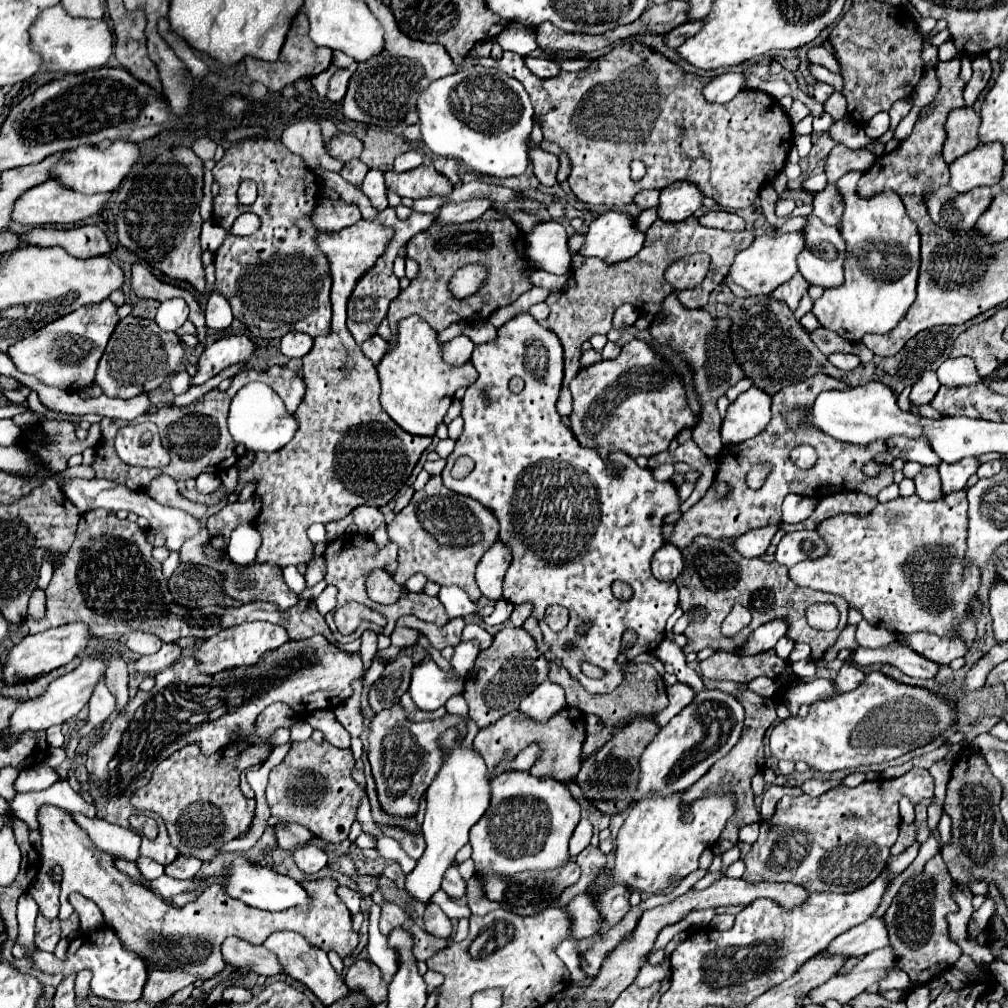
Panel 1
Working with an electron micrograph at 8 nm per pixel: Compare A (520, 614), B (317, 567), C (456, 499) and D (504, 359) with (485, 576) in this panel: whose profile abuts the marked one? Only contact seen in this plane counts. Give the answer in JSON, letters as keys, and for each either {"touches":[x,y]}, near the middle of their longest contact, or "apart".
{"A":"apart","B":"apart","C":{"touches":[477,565]},"D":{"touches":[508,566]}}

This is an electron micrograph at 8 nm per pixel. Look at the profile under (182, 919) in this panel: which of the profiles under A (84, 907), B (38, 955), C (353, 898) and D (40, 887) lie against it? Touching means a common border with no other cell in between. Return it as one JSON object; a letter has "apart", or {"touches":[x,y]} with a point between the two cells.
{"A":{"touches":[97,906]},"B":{"touches":[134,953]},"C":{"touches":[342,901]},"D":{"touches":[59,900]}}

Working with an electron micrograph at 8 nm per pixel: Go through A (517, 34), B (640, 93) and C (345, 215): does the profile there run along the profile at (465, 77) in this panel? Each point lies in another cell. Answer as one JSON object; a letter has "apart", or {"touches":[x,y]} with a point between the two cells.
{"A":"apart","B":{"touches":[522,85]},"C":"apart"}

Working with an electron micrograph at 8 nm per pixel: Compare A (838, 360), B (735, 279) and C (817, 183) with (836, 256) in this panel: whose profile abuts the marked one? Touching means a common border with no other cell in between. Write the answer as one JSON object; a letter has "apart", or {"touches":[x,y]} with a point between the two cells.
{"A":"apart","B":{"touches":[802,250]},"C":"apart"}

